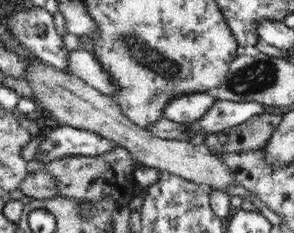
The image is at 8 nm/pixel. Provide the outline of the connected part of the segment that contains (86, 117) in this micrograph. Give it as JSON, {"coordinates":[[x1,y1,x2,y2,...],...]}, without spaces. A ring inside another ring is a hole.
{"coordinates":[[24,61,27,63,26,81,30,84,32,93,38,99,39,105,42,105,44,113,54,117,59,125,97,133,125,148,140,165,167,171,204,187,228,189,228,187,237,186,234,174,226,164,220,162,218,155,210,154,202,147,187,141,164,140,152,136,146,128,126,117,113,98,100,93,80,77,72,73,66,74,52,66,48,67,42,61]]}

